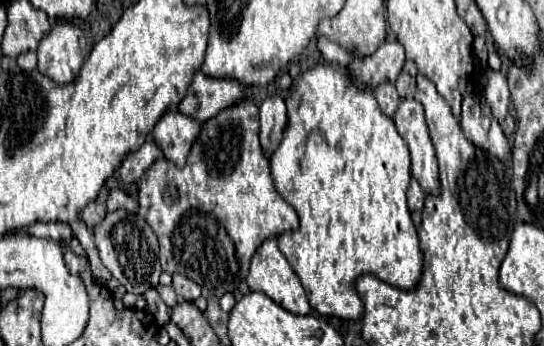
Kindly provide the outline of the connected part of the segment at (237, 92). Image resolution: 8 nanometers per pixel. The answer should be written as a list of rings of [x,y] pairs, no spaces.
[[[195,72],[185,98],[177,106],[179,112],[205,122],[217,116],[223,108],[239,102],[243,96],[243,84],[227,78],[209,78],[203,72]]]

